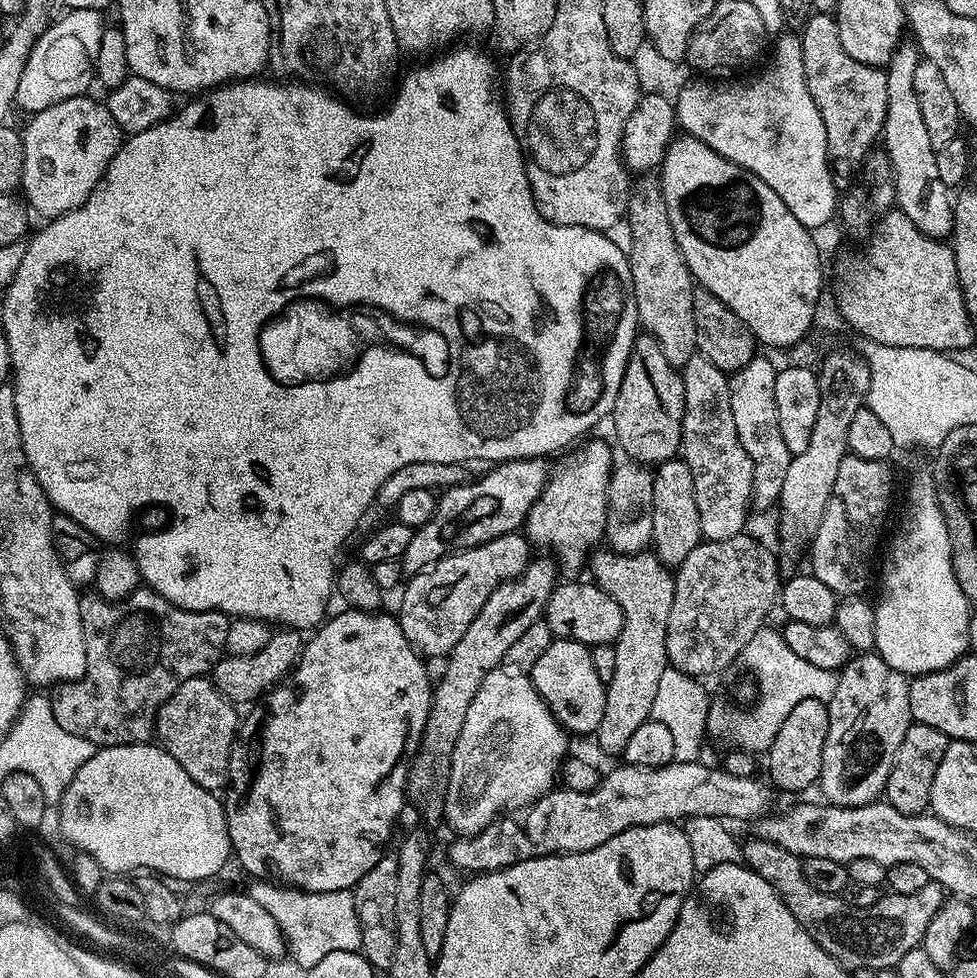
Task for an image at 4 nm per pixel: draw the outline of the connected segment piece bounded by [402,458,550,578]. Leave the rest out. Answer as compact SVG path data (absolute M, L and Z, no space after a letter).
M529 458L527 460L505 460L497 463L481 480L469 479L467 482L449 487L437 499L434 514L420 528L415 529L410 538L410 546L406 546L406 554L402 561L402 572L411 578L419 572L425 572L442 558L451 556L453 552L463 552L466 548L482 546L502 534L520 532L525 527L528 512L538 502L542 490L548 484L550 475L549 461L544 458Z

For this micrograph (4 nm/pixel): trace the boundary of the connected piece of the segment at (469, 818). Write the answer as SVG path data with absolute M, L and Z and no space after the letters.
M508 666L492 668L486 678L482 678L482 686L478 686L470 710L466 710L466 722L462 722L458 742L452 751L452 769L448 775L448 789L444 792L446 824L448 820L449 826L461 837L476 836L501 814L516 810L512 808L527 809L538 797L552 791L557 783L561 764L570 752L568 740L569 733L560 727L556 716L532 685L531 675Z

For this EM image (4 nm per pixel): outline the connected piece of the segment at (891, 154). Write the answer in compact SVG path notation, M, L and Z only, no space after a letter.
M901 42L886 71L886 122L882 133L882 148L887 152L888 160L896 171L895 207L922 234L935 240L944 240L952 234L953 197L950 187L942 182L935 166L937 148L930 142L930 133L926 131L926 121L922 118L922 109L918 106L918 93L914 90L914 70L921 62L920 49L912 42Z

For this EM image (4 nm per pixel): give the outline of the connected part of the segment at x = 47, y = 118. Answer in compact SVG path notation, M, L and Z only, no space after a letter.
M85 94L66 98L35 113L29 119L32 121L23 125L22 196L35 215L37 212L43 218L55 218L82 206L120 149L122 133L114 122L107 103L100 101L99 104L90 97L91 95Z

